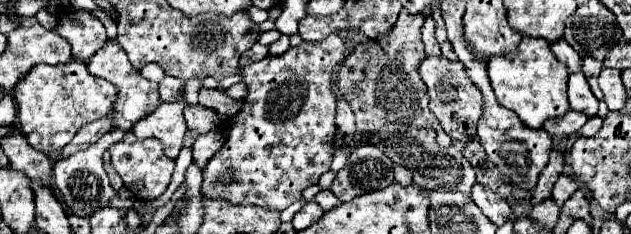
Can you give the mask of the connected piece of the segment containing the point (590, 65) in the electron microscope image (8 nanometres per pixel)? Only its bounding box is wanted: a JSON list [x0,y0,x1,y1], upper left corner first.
[581,57,603,99]

